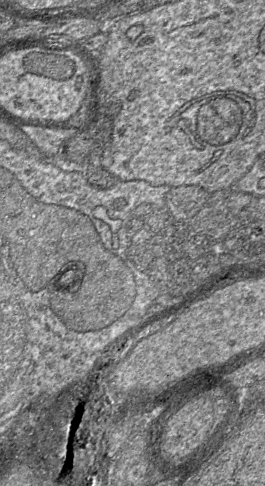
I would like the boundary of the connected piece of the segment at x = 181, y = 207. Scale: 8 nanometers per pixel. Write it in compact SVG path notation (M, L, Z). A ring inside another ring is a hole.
M195 185L172 187L166 194L165 209L174 221L188 222L204 206L210 193Z

